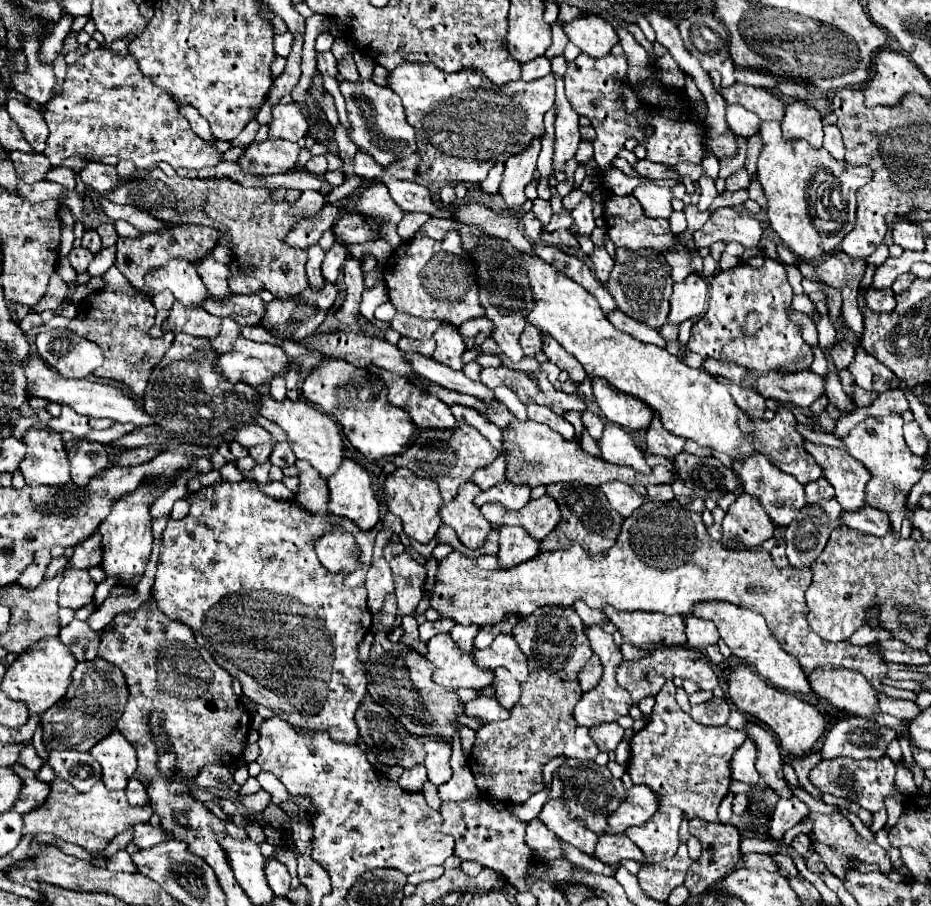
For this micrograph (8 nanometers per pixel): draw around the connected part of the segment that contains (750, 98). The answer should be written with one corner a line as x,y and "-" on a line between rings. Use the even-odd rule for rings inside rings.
710,72
712,86
724,96
728,104
740,104
748,108
750,112
758,114
760,120
782,120
784,118
784,102
774,98
768,90
756,88
756,86
746,86
746,84
732,84
724,88
720,84
720,74

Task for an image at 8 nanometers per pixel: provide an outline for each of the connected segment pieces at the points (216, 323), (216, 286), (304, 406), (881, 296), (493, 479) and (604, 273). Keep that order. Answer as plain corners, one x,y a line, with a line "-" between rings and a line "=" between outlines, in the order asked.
174,302
168,324
164,330
184,332
198,338
216,338
220,334
220,316
210,316
204,308
184,308
184,304
=
204,256
204,260
200,260
200,264
196,264
196,270
210,294
226,296
230,292
230,288
228,288
230,270
226,264
216,262
214,256
=
266,394
266,396
262,396
260,414
264,418
276,422
280,428
284,428
296,458
308,460
320,472
320,476
330,478
340,468
340,464
344,462
344,436
342,436
340,426
328,414
310,406
306,400
276,402
270,394
=
870,288
864,296
866,300
866,306
876,312
876,314
884,314
884,312
892,312
894,306
896,306
896,300
894,300
894,292
890,288
886,290
876,290
876,288
=
500,454
488,468
478,470
476,476
472,476
472,482
478,484
482,490
488,490
488,488
496,486
498,482
506,480
506,466
508,466
508,462
504,460
504,454
=
596,248
594,254
590,254
592,262
594,262
594,274
596,278
606,284
610,280
610,274
612,274
612,268
614,268
614,260
610,258
610,254
604,250
604,248

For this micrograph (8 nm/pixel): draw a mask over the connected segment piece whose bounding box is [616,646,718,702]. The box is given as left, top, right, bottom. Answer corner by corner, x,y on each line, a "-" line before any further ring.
688,646
656,648
656,650
652,650
652,654
648,658
642,658
638,662
622,662
622,666
618,668
618,674
616,674
616,682
630,692
630,696
632,696
634,702
640,702
642,698
646,698
650,694
658,694
660,688
668,680
674,680
674,678
692,680
702,690
714,690
714,688
718,688
718,676
714,674
708,656
704,652
688,648

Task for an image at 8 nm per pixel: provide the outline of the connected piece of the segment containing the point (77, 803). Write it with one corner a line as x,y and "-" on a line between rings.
60,778
52,780
50,786
52,786
52,794
48,796
46,804
24,816
24,830
22,830
24,836
50,832
66,842
82,846
88,852
102,852
116,834
132,828
134,824
148,822
152,816
150,804
140,808
130,806
124,792
110,792
102,780
96,782
94,788
86,794
78,792
72,784

